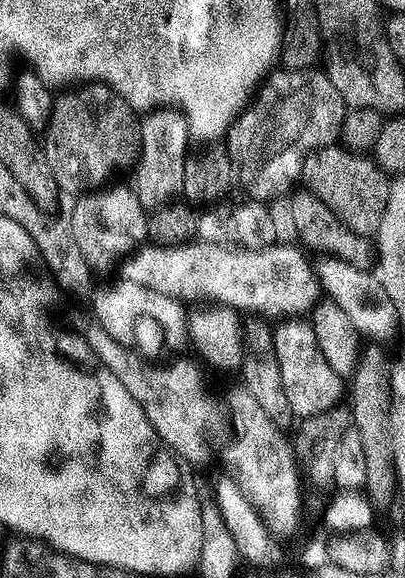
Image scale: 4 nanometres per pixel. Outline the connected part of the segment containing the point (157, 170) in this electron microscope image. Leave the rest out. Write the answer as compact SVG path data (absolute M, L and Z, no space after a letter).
M160 106L139 120L139 159L134 165L133 187L139 201L148 210L172 203L180 195L185 178L185 162L189 155L187 140L192 139L187 118L177 108Z

